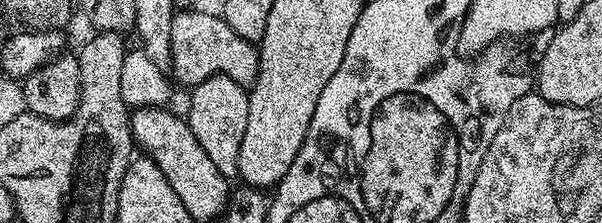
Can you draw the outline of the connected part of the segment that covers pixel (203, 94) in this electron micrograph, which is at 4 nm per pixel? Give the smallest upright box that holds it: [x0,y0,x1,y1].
[186,75,248,176]

